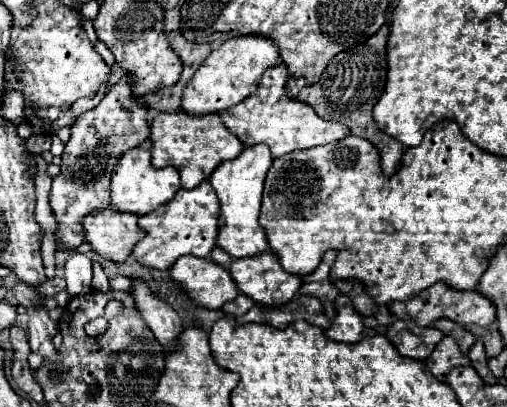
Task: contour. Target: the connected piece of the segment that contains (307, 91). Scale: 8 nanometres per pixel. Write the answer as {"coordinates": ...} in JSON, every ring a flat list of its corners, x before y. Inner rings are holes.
{"coordinates":[[388,22,380,28,380,32,376,32,372,38,368,38,364,44,356,46,354,50,346,50,346,52,340,52,338,56,334,56,316,84,306,84,304,78,290,78,286,84,286,94,290,98,300,100,300,102,308,104,310,108,314,108,314,112,322,120,340,122,350,130,350,134,362,136,364,140,372,142,380,152,382,172,386,176,390,176,398,170,398,164,402,158,402,146,396,140,392,140,390,136,386,136,384,132,380,132,376,122,372,120,372,108,378,102,378,98,382,96,384,84,386,84,386,72,388,72,386,40,388,40]]}

